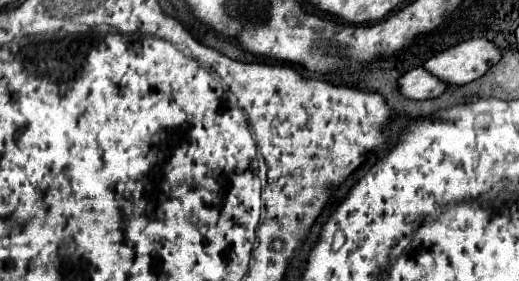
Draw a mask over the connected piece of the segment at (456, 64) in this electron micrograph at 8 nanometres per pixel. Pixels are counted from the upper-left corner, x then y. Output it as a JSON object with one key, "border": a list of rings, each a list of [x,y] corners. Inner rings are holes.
{"border":[[[470,38],[436,54],[424,64],[424,68],[444,82],[462,86],[482,78],[500,58],[502,52],[494,42],[486,38]]]}

